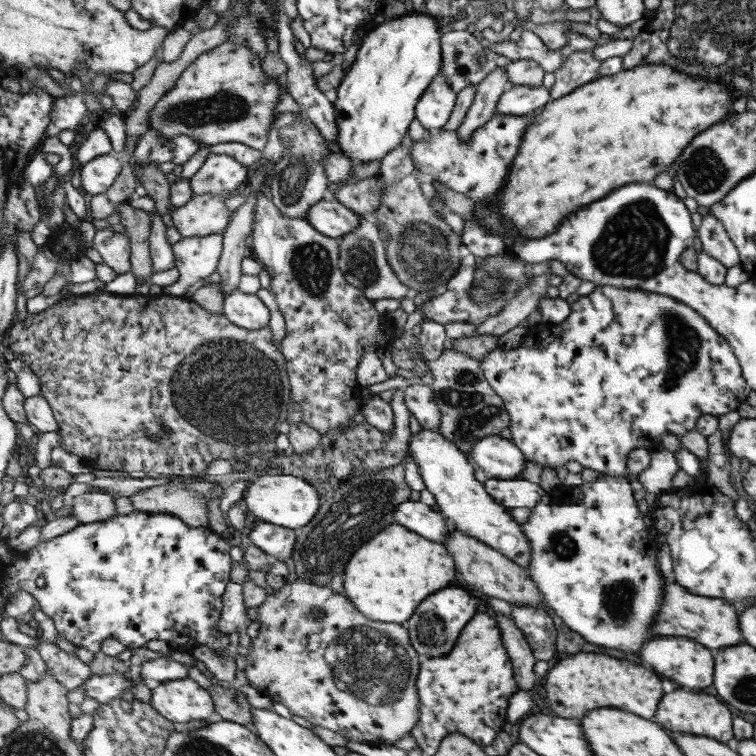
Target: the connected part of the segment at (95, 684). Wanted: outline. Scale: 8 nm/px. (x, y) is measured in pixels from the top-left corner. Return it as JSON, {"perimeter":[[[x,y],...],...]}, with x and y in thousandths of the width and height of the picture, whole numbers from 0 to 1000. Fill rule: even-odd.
{"perimeter":[[[167,892],[120,893],[110,905],[114,921],[128,926],[132,931],[147,930],[160,925],[160,918],[172,910],[175,899]]]}

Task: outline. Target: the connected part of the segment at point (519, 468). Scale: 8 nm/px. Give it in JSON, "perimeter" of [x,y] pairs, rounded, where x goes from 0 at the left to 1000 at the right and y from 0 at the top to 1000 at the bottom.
{"perimeter":[[[661,575],[640,577],[626,589],[624,606],[646,634],[692,634],[696,603],[677,581]]]}

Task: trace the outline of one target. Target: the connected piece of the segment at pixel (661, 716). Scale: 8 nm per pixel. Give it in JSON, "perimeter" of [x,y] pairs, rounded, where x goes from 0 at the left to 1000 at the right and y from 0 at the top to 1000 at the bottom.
{"perimeter":[[[890,913],[874,923],[874,937],[869,937],[869,952],[877,963],[902,968],[907,972],[934,974],[952,983],[967,984],[968,950],[964,939],[951,923],[921,913]]]}

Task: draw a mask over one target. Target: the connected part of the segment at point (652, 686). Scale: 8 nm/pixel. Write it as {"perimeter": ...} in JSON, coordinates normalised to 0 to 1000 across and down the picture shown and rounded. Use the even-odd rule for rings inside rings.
{"perimeter":[[[769,862],[742,868],[721,897],[722,918],[731,943],[754,951],[772,951],[790,937],[819,937],[861,950],[877,918],[872,894],[841,877],[796,864]]]}

